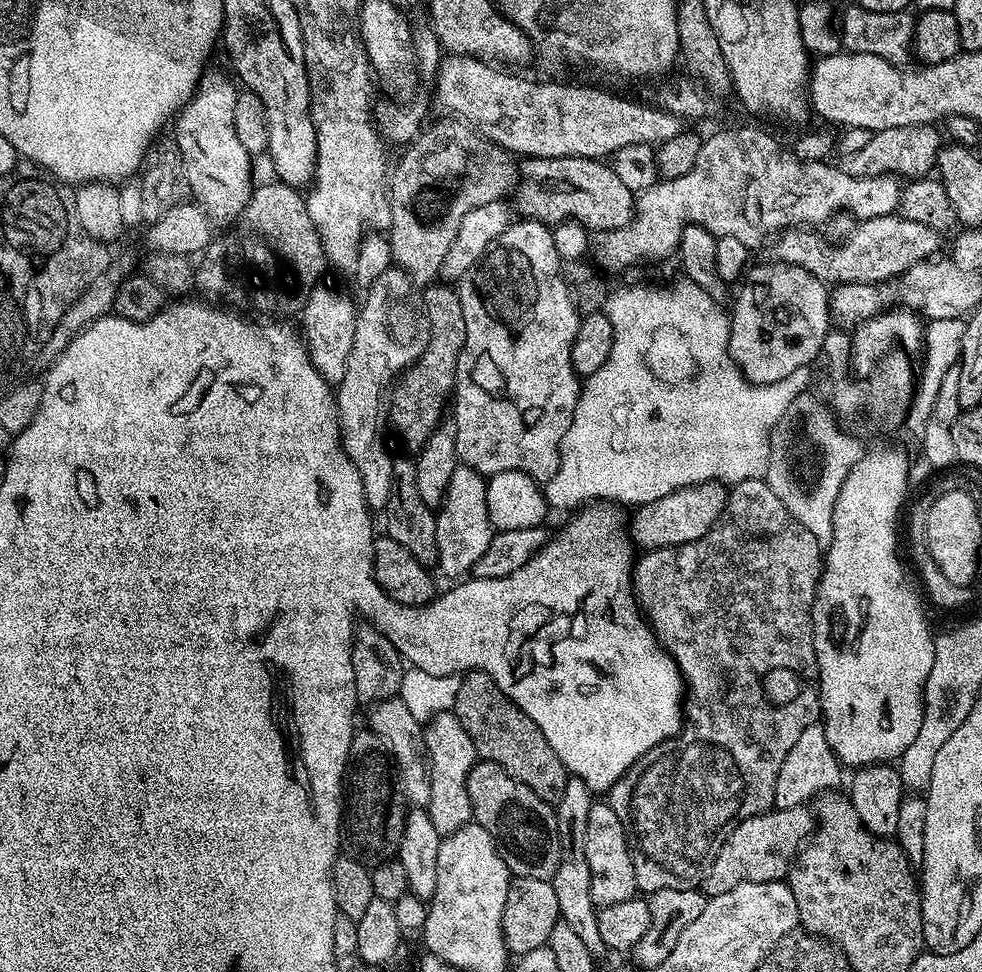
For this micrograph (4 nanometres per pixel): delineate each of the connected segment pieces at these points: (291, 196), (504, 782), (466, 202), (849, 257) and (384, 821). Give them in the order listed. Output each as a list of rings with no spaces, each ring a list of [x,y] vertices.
[[[271,182],[272,184],[264,184],[255,189],[253,191],[251,198],[248,199],[248,205],[244,207],[244,212],[248,216],[248,220],[252,222],[252,224],[256,224],[250,232],[235,232],[232,227],[229,227],[227,231],[225,231],[225,236],[217,235],[215,239],[213,239],[212,243],[208,245],[207,248],[204,249],[202,255],[199,257],[199,262],[195,265],[195,281],[194,288],[207,303],[214,304],[217,306],[223,306],[228,310],[244,310],[240,308],[249,308],[252,312],[272,312],[276,308],[277,317],[280,318],[288,318],[288,315],[293,312],[293,314],[299,314],[304,310],[304,304],[310,298],[310,294],[313,290],[316,289],[317,284],[321,283],[322,277],[320,276],[324,272],[324,268],[327,269],[329,267],[328,257],[324,255],[324,243],[322,242],[322,238],[318,234],[318,230],[314,226],[314,222],[310,218],[310,214],[308,213],[308,201],[302,195],[301,189],[291,188],[288,184],[282,184],[279,182]]]
[[[477,759],[468,775],[466,790],[470,794],[473,821],[481,824],[490,838],[494,838],[511,875],[551,881],[560,861],[555,807],[538,798],[530,786],[510,778],[502,766],[489,760]]]
[[[443,118],[432,126],[427,125],[401,152],[398,164],[393,165],[389,177],[391,218],[388,232],[392,242],[392,259],[412,277],[413,284],[427,286],[437,279],[442,262],[458,234],[462,218],[475,207],[501,200],[515,189],[520,168],[515,157],[492,140],[486,139],[464,121]]]
[[[899,214],[884,215],[882,218],[872,218],[859,221],[847,237],[839,242],[830,241],[827,237],[822,238],[814,233],[817,231],[795,227],[781,231],[770,243],[771,259],[777,263],[796,265],[800,269],[814,274],[825,285],[835,286],[838,284],[877,284],[884,280],[895,279],[906,272],[910,266],[920,260],[926,260],[935,255],[940,249],[941,233],[934,231],[930,226],[922,222],[913,222]]]
[[[370,730],[363,731],[353,735],[344,767],[340,846],[343,855],[375,866],[393,859],[399,853],[406,812],[400,809],[398,781],[388,751],[375,734]]]

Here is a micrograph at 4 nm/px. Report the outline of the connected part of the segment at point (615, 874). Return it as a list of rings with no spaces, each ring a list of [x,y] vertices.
[[[594,802],[590,806],[590,815],[586,821],[586,862],[590,865],[590,898],[596,903],[597,909],[614,906],[614,902],[626,902],[637,895],[630,837],[624,831],[618,814],[614,814],[614,810],[606,802]]]

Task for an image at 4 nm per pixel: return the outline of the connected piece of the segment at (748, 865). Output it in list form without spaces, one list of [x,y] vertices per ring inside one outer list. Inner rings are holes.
[[[807,807],[777,808],[759,812],[757,816],[746,818],[722,842],[718,854],[712,860],[702,881],[702,891],[711,898],[734,890],[746,882],[770,882],[784,880],[788,869],[796,861],[801,848],[809,843],[814,832],[814,816]]]

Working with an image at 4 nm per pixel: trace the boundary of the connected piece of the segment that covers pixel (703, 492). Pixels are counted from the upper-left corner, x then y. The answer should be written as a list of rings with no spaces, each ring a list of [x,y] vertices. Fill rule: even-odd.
[[[719,482],[695,484],[693,488],[674,490],[667,498],[658,498],[649,504],[639,505],[630,516],[630,539],[640,550],[677,548],[679,544],[702,538],[714,526],[728,500],[729,489]]]

